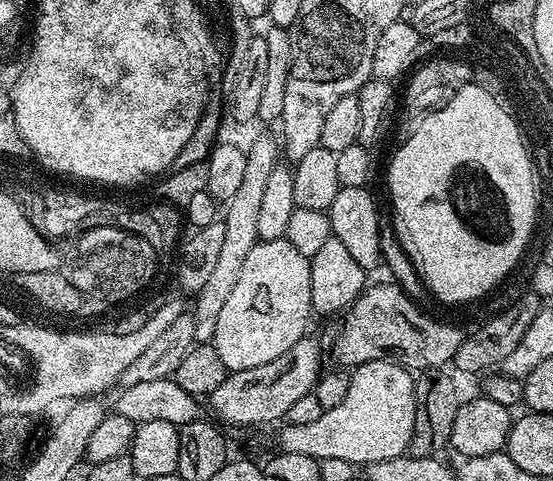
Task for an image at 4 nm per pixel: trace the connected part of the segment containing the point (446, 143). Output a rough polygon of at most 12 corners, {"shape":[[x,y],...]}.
{"shape":[[464,85],[386,172],[431,297],[466,304],[528,252],[530,164]]}

